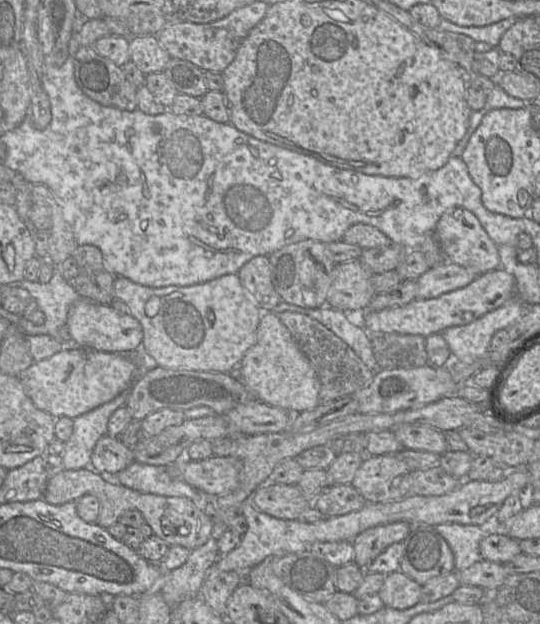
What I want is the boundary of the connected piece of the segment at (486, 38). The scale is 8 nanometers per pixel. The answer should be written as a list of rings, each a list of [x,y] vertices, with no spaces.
[[[440,16],[438,29],[442,31],[465,34],[476,41],[476,52],[487,52],[497,47],[503,34],[516,23],[518,17],[509,17],[499,22],[481,26],[464,27],[456,25]]]

